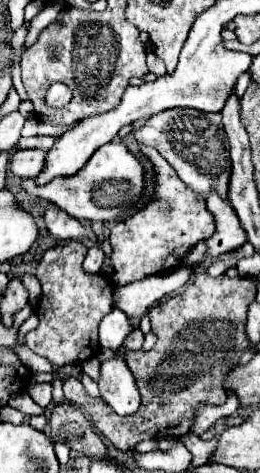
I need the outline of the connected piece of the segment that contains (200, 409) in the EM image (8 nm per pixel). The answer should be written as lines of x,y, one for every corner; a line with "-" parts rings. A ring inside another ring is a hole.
233,393
227,394
227,402
220,406
199,404
196,407
195,416
193,416
193,422
191,422
191,430
189,430
189,432
201,436
201,434
205,434
215,422
219,422
221,418
233,416
237,410
239,410
239,400
237,400
237,397

